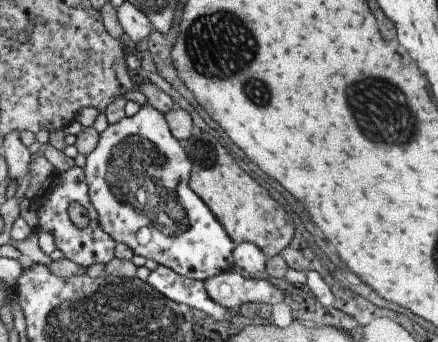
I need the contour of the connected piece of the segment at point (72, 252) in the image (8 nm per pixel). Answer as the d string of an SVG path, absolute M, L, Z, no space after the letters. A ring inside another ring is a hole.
M74 165L68 169L68 171L55 174L51 182L54 183L54 186L40 190L32 200L32 207L34 207L34 210L37 212L38 218L38 225L35 231L40 229L46 231L46 233L50 233L53 237L55 248L59 249L65 258L77 263L84 269L92 265L92 263L106 265L113 258L112 250L114 249L115 241L98 223L97 213L87 196L87 185L83 169Z

